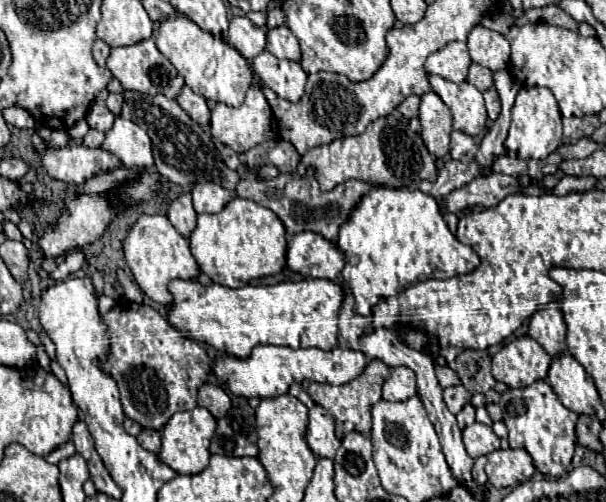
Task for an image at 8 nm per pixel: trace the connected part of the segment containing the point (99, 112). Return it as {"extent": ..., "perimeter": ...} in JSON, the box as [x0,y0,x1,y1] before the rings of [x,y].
{"extent":[87,90,115,132],"perimeter":[[[103,90],[97,98],[95,98],[95,102],[91,104],[91,108],[89,108],[89,114],[87,114],[87,124],[91,126],[91,128],[95,128],[95,130],[101,130],[101,132],[107,132],[111,126],[113,126],[113,120],[115,120],[115,116],[109,112],[109,108],[105,106],[105,98],[107,98],[107,90]]]}

